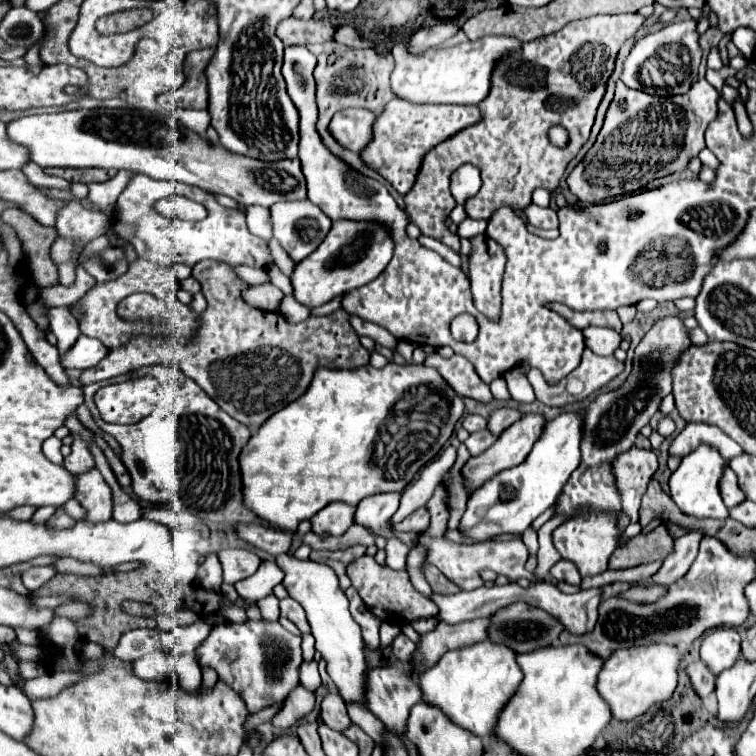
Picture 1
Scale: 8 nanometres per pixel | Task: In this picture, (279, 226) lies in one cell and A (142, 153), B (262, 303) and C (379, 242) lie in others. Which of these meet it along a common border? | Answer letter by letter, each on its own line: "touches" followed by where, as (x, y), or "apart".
A: touches (287, 201)
B: apart
C: touches (318, 246)

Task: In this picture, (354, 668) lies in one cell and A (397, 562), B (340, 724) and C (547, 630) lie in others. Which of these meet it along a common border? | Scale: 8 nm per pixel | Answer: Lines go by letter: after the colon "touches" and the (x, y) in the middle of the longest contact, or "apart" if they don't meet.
A: apart
B: touches (341, 696)
C: apart

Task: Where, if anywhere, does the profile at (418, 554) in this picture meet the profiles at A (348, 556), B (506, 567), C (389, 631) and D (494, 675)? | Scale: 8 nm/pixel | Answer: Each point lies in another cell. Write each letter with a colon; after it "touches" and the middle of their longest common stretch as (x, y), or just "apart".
A: apart
B: touches (426, 552)
C: apart
D: apart

